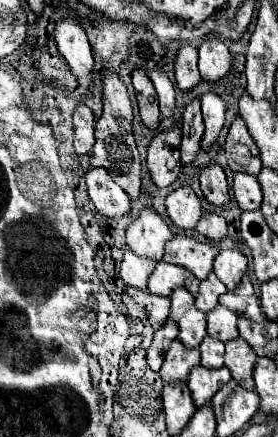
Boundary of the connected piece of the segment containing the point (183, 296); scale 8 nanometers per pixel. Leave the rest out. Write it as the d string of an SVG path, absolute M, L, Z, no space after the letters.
M179 287L171 295L171 319L179 325L179 339L185 347L199 347L203 337L207 335L205 315L195 309L193 295Z

